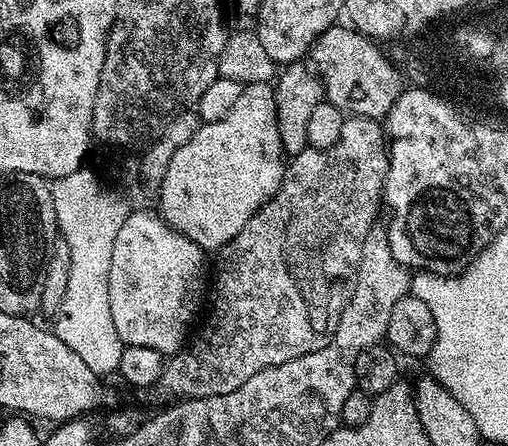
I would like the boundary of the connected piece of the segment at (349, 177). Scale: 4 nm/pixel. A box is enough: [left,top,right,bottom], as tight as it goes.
[159,117,391,400]

